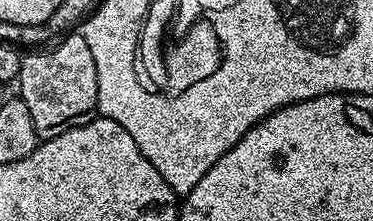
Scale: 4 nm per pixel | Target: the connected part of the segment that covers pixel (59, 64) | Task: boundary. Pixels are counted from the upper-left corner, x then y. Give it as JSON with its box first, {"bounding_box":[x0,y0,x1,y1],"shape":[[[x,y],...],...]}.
{"bounding_box":[17,32,99,138],"shape":[[[68,32],[58,43],[31,52],[23,57],[19,68],[17,97],[29,107],[33,127],[40,138],[56,137],[95,120],[99,111],[97,63],[93,63],[93,51],[89,51],[89,43],[85,43],[82,32]]]}

